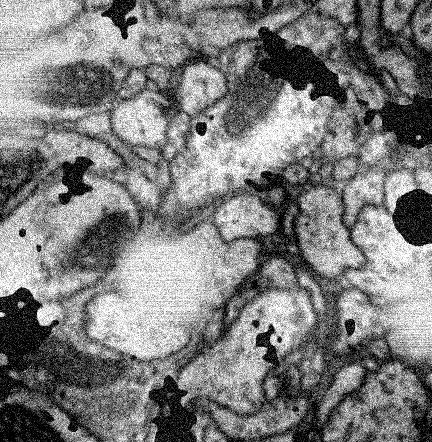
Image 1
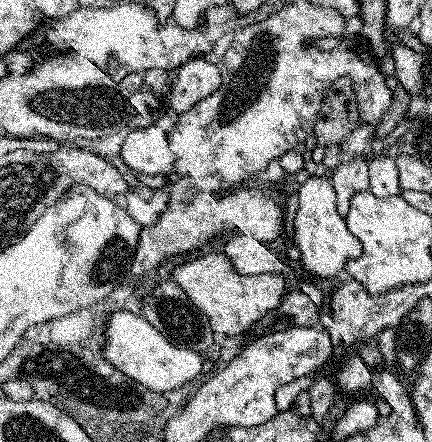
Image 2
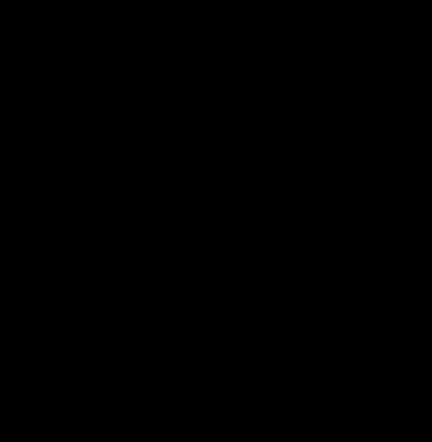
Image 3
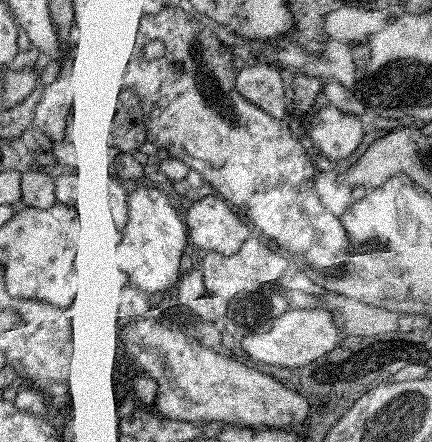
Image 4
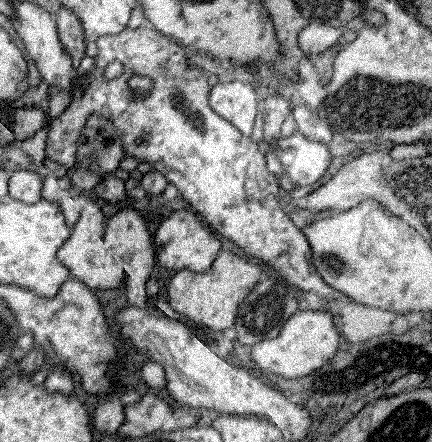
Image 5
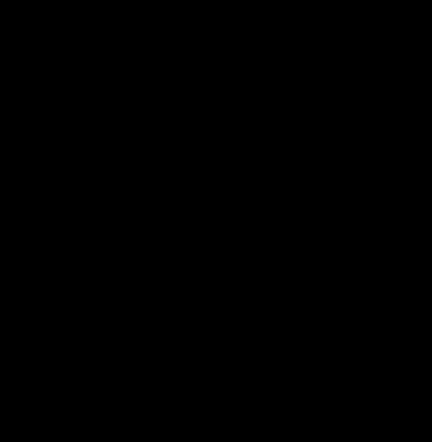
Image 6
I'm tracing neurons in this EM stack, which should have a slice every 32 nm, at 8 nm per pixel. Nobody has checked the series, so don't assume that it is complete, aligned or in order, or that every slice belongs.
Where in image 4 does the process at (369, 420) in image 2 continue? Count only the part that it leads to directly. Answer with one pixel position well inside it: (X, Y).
(27, 399)

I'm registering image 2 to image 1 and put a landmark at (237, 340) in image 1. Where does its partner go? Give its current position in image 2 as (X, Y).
(251, 364)

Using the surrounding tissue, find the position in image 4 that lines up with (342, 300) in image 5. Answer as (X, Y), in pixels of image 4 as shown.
(339, 301)

